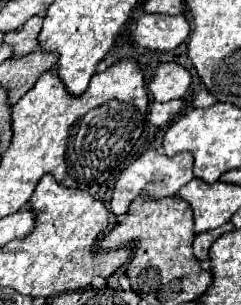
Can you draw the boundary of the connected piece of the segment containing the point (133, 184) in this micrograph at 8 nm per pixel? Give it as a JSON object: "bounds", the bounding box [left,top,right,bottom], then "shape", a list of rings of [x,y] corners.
{"bounds":[110,150,194,216],"shape":[[[148,150],[120,174],[116,188],[114,188],[114,198],[110,200],[110,210],[116,216],[124,216],[128,212],[132,200],[138,196],[150,196],[150,198],[174,196],[174,194],[178,194],[178,190],[184,184],[188,184],[188,180],[194,178],[192,170],[194,170],[194,158],[188,152],[180,152],[176,156],[166,156],[158,150]]]}

